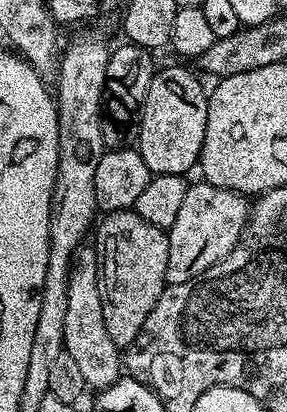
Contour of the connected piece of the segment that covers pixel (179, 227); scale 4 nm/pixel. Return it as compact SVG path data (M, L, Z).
M204 179L198 180L198 182L198 185L196 183L190 184L187 195L183 198L179 219L175 219L175 223L167 231L169 234L169 254L167 255L165 279L169 285L187 283L191 279L200 277L203 271L210 269L217 261L222 261L237 246L238 235L244 233L249 224L251 201L246 194L236 193L230 189L220 189Z

